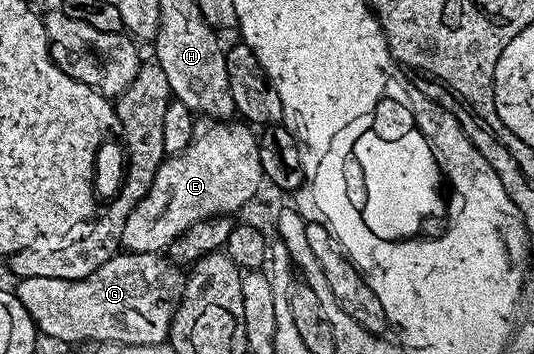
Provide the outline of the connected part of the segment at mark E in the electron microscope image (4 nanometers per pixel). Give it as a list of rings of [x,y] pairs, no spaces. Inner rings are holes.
[[[207,121],[196,130],[195,138],[183,150],[181,155],[164,158],[157,169],[157,177],[153,177],[153,185],[139,204],[129,213],[129,221],[125,225],[123,247],[127,251],[166,252],[166,247],[186,236],[191,228],[208,219],[227,217],[230,211],[239,213],[254,193],[260,182],[264,180],[259,156],[259,140],[256,132],[243,121]]]

